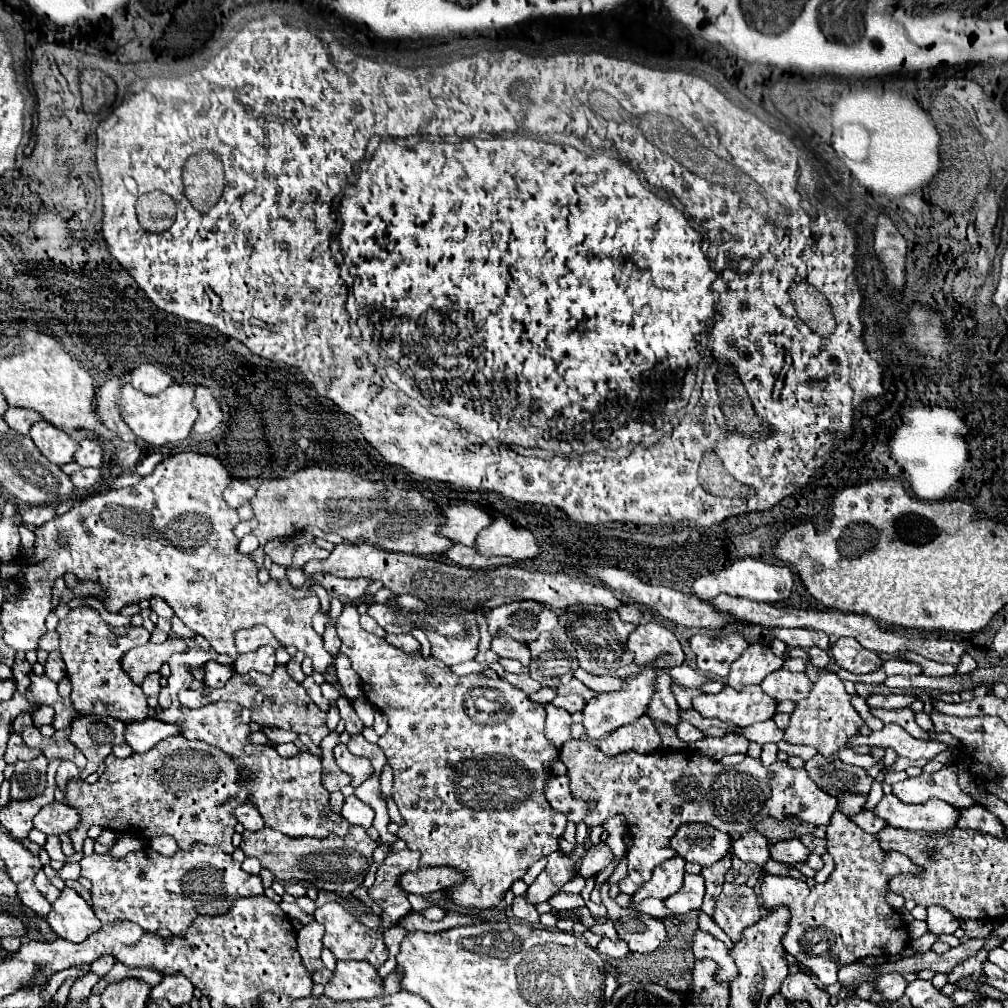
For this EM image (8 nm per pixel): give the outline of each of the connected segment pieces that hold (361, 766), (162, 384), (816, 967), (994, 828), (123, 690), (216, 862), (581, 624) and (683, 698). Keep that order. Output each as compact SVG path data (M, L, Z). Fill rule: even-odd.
M338 744L338 746L334 748L334 758L336 758L338 768L352 778L352 782L350 782L352 788L358 788L364 780L368 780L368 778L374 774L374 768L372 768L370 760L368 760L368 758L354 756L354 754L346 748L346 744Z
M142 364L142 366L138 366L136 370L132 370L132 374L130 374L132 378L130 378L130 384L136 388L136 390L140 390L140 392L144 392L144 394L150 394L150 396L156 396L156 394L160 394L160 392L164 392L174 380L162 370L162 368L158 368L156 364Z
M834 812L826 830L828 852L834 858L836 870L826 884L808 888L806 882L790 876L766 874L760 884L760 900L768 912L786 904L792 912L788 934L782 944L788 954L808 966L824 986L832 986L838 968L844 964L860 962L866 956L896 956L910 938L900 914L886 902L888 882L894 874L920 874L910 858L898 852L884 854L876 836L866 834L854 826L842 812Z
M978 804L960 810L956 826L958 828L970 828L970 830L986 832L986 834L994 834L998 838L1006 838L1002 822L994 814L990 814L986 808L978 806Z
M82 606L70 610L70 614L60 620L56 632L60 634L60 650L66 664L66 676L72 682L70 698L80 714L102 716L102 706L106 706L110 716L122 722L138 722L148 718L146 694L140 686L134 686L120 668L122 654L148 642L150 634L144 630L144 626L130 626L126 636L116 636L110 632L110 626L100 618L96 610Z
M144 846L138 852L128 854L122 860L112 860L108 854L90 854L80 860L82 876L92 882L92 906L94 914L102 924L114 924L120 920L128 920L138 924L148 932L156 932L158 928L168 928L174 936L184 938L190 922L200 914L226 914L232 902L242 896L258 896L264 892L260 876L246 874L240 868L240 862L232 860L232 856L222 854L222 850L214 850L214 846L194 846L194 850L180 850L174 856L162 856L154 852L150 846Z
M614 610L608 612L578 612L568 616L568 624L566 624L566 632L570 634L570 642L578 652L578 662L580 668L596 674L596 676L610 676L616 670L632 664L634 654L630 654L630 650L626 650L626 642L630 632L636 630L636 624L628 624L622 622L618 618L618 614Z
M672 684L672 694L674 694L674 698L676 698L676 702L678 702L678 706L680 708L690 708L690 702L692 702L692 696L684 690L684 688L676 688L676 684Z

